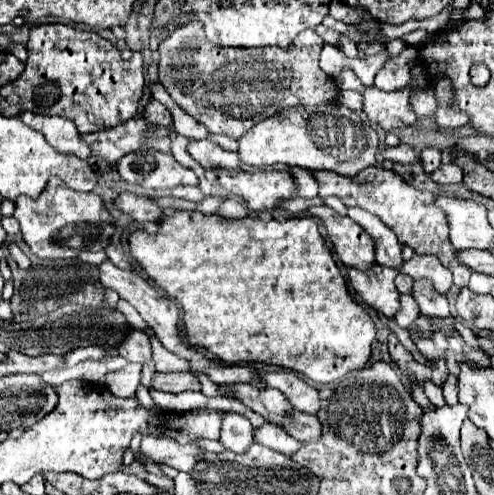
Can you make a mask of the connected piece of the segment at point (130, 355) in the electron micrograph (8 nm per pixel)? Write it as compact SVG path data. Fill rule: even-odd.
M131 330L131 336L127 336L125 344L119 344L117 352L119 352L119 356L123 356L129 362L145 364L151 360L151 342L143 332Z

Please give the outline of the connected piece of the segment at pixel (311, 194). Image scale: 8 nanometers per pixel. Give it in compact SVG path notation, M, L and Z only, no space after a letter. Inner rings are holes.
M291 168L291 174L295 176L295 180L299 180L299 196L303 196L303 198L315 198L317 196L319 184L309 170Z

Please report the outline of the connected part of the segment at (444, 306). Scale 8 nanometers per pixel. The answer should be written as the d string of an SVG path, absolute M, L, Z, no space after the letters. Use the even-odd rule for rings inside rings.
M425 278L415 280L415 292L413 292L419 310L427 316L437 316L437 318L449 318L451 310L449 310L449 302L445 298L445 294L439 294L433 284Z

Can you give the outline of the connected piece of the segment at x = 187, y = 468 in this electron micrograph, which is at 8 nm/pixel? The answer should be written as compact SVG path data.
M145 436L141 448L143 448L143 454L151 456L155 462L163 462L181 472L191 472L197 462L205 460L205 450L199 448L197 444L181 446L181 444L175 444L175 440L167 440L167 438L159 440L159 438Z

